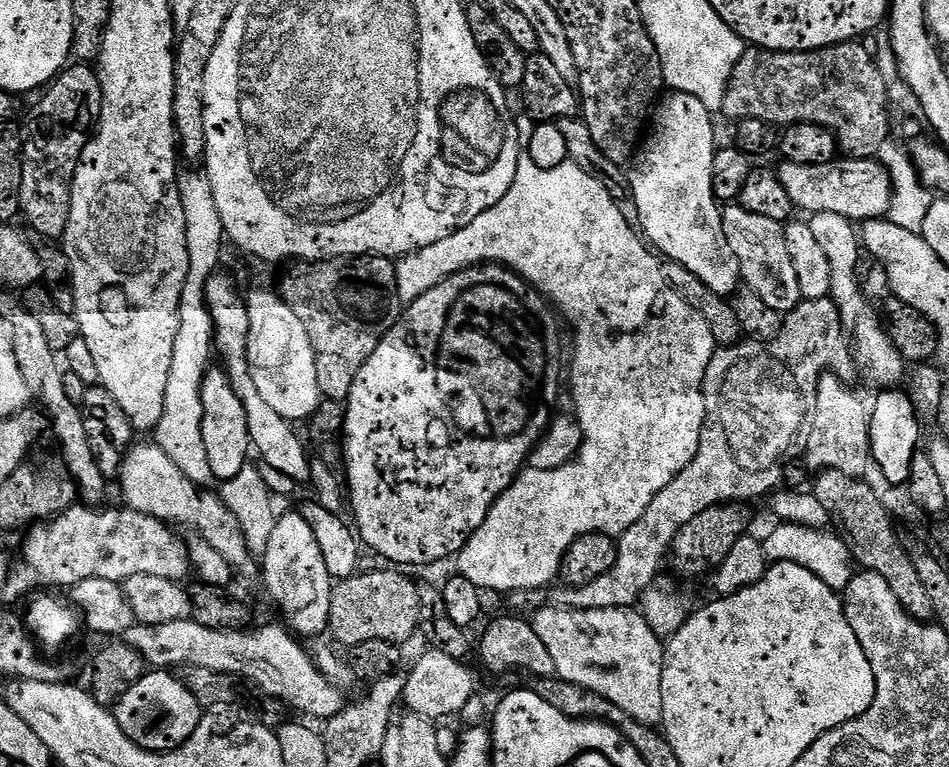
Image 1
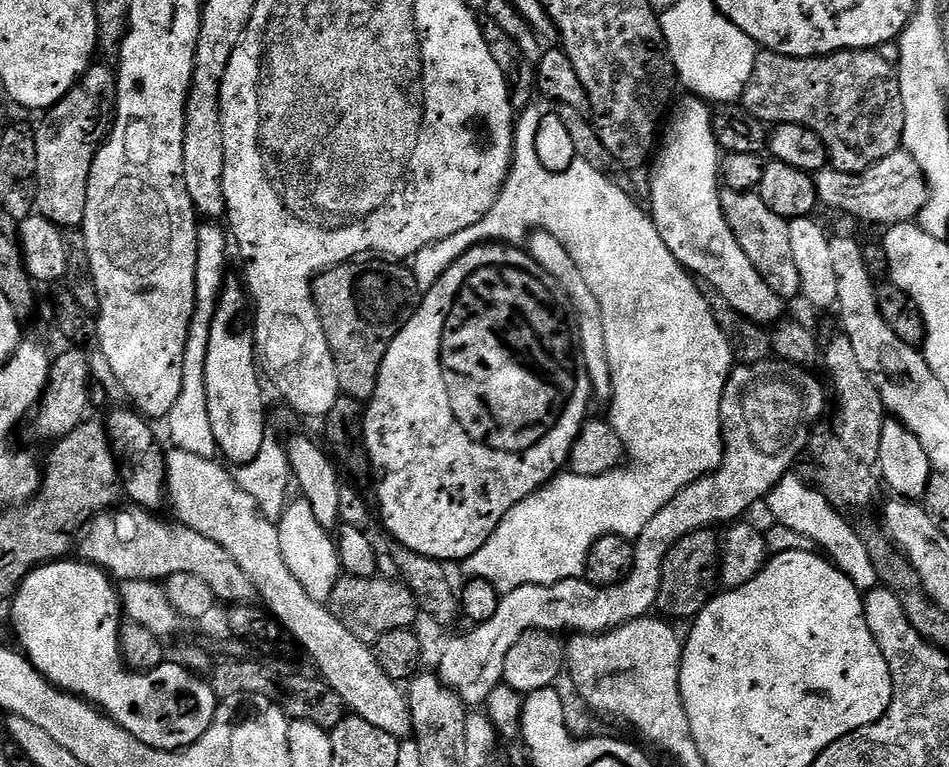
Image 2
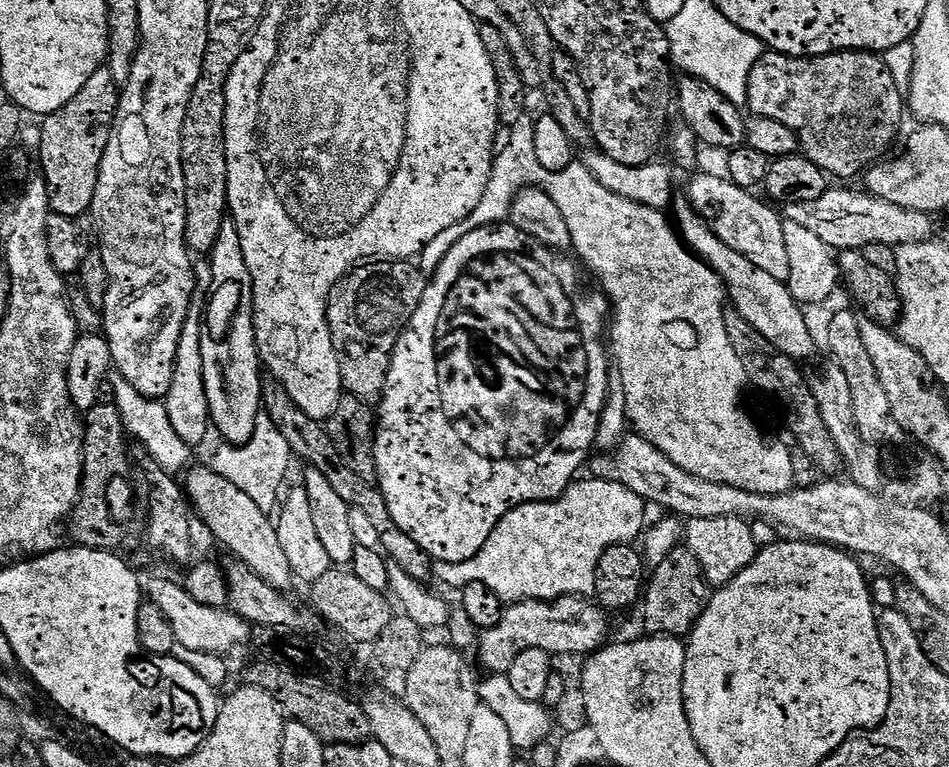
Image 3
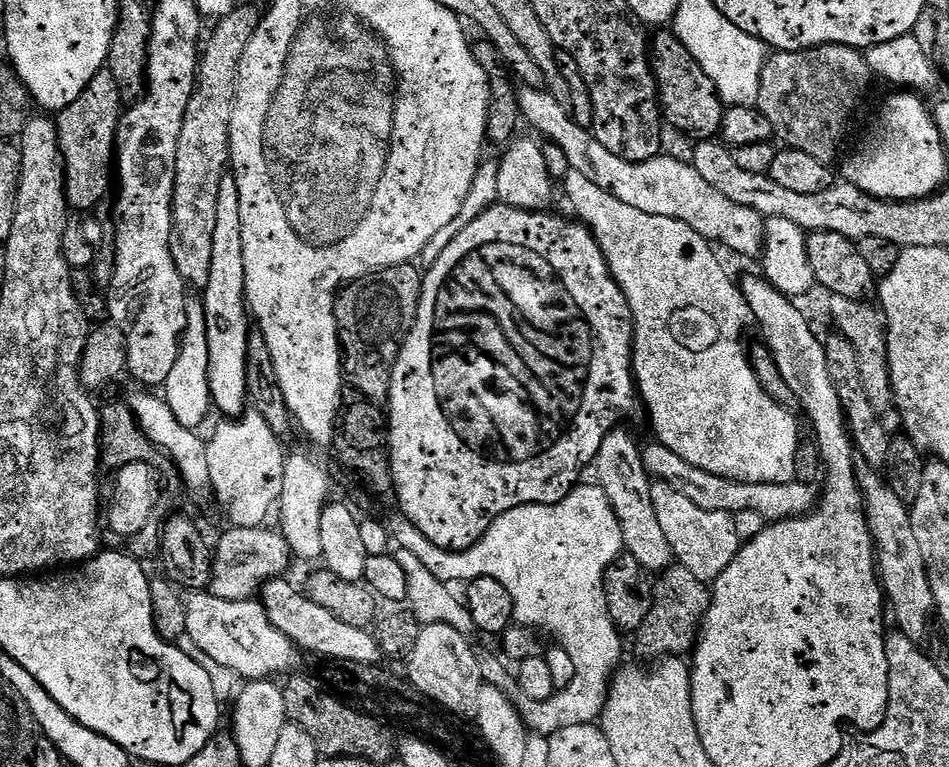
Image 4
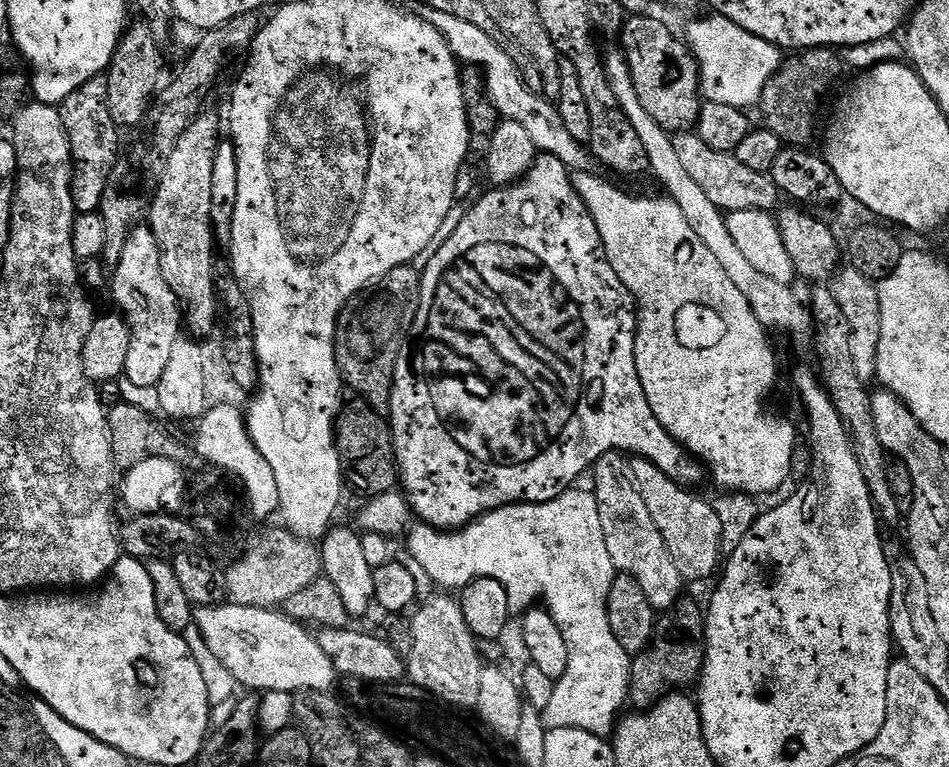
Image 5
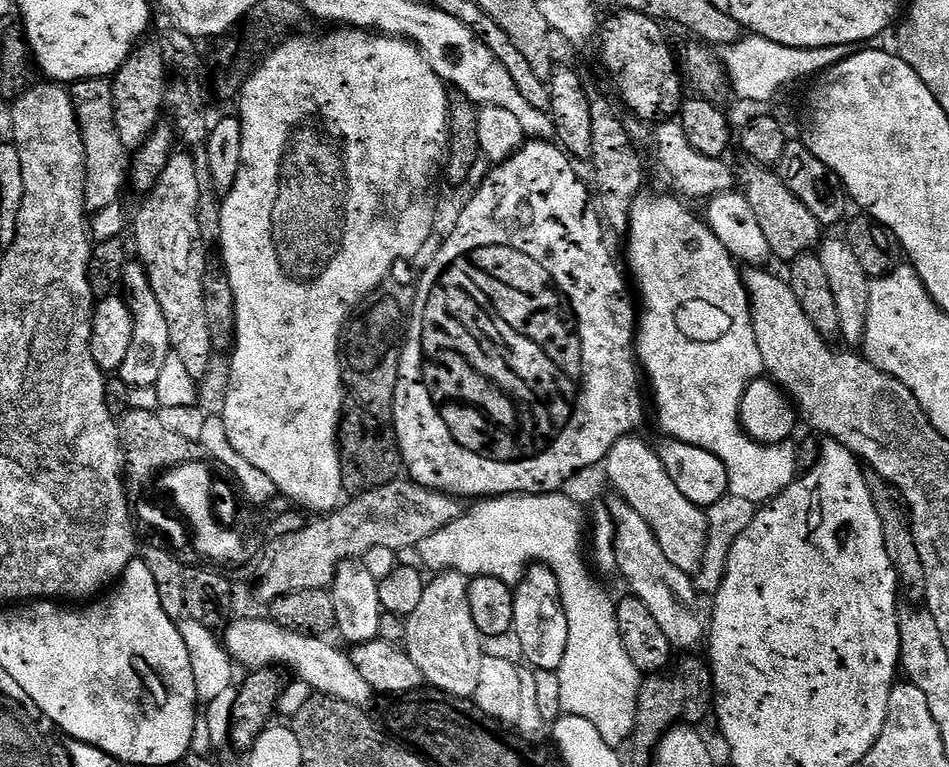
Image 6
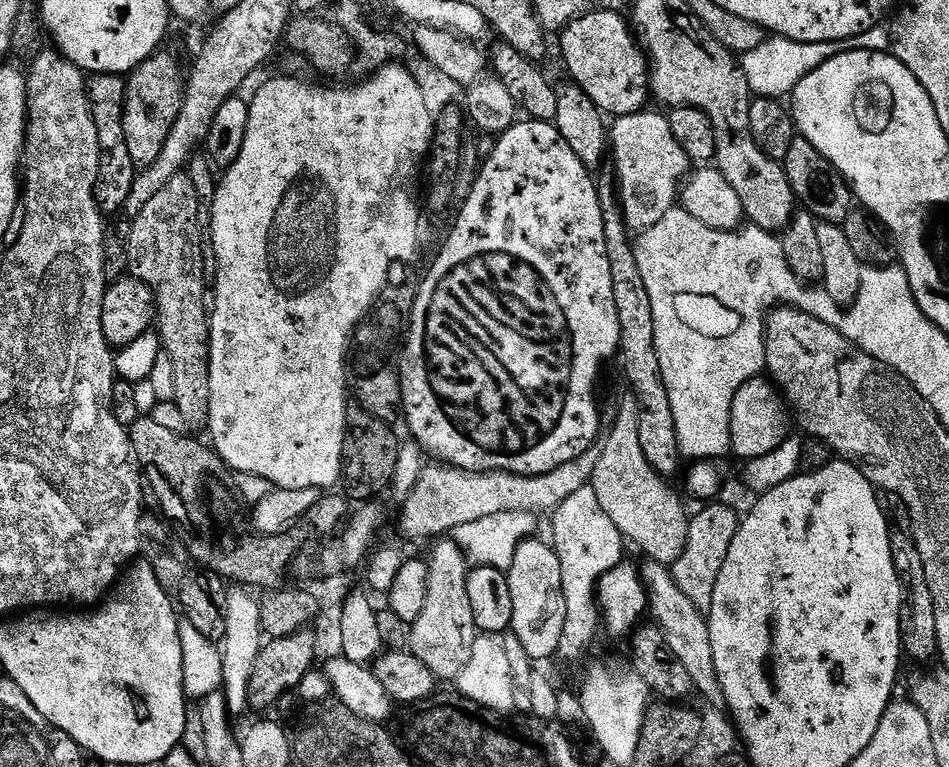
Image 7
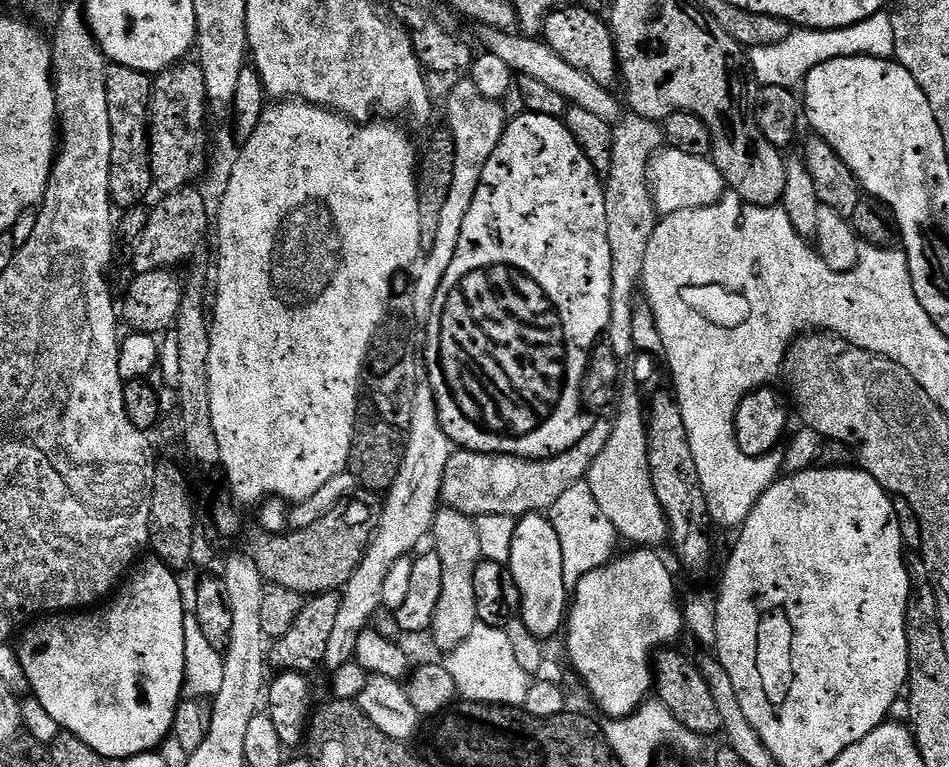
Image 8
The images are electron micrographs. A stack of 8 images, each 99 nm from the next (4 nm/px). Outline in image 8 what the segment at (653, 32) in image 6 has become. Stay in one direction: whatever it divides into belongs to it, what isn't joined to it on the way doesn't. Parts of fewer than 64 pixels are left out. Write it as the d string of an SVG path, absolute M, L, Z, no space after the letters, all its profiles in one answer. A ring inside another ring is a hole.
M569 6L550 11L542 21L542 39L558 58L562 58L578 70L582 70L599 86L612 86L617 83L618 65L612 43L610 28L586 8Z

